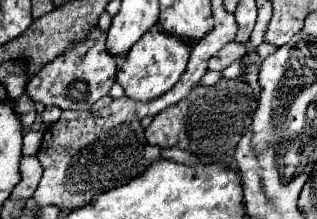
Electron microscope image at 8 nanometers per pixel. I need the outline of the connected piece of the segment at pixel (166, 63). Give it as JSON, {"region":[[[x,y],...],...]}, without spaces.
{"region":[[[153,26],[127,52],[125,62],[117,72],[117,82],[125,88],[125,94],[131,96],[133,100],[149,102],[149,100],[165,94],[167,90],[171,90],[179,82],[181,74],[187,68],[187,60],[191,56],[191,50],[193,50],[193,46],[189,42],[183,42],[171,34],[165,34],[157,26]]]}

